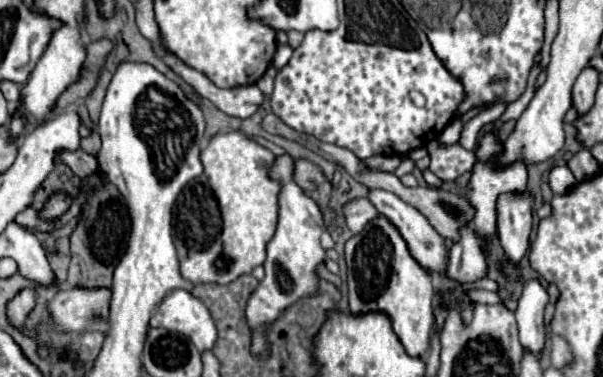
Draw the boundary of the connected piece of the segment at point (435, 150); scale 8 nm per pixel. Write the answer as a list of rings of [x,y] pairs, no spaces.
[[[433,139],[427,145],[427,153],[431,157],[429,171],[435,173],[443,181],[453,181],[467,173],[475,163],[475,153],[463,149],[461,145],[443,145]]]

